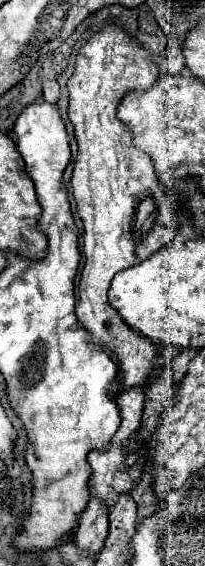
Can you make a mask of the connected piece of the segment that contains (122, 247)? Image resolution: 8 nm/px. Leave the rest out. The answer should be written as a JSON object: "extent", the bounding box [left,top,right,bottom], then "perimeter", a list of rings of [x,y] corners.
{"extent":[68,21,178,387],"perimeter":[[[106,21],[76,55],[76,67],[68,79],[70,107],[68,117],[74,125],[78,141],[78,157],[72,173],[72,191],[78,203],[78,215],[84,223],[84,269],[80,279],[80,293],[76,317],[92,333],[94,341],[106,345],[108,353],[116,353],[120,369],[124,371],[122,383],[126,387],[142,385],[156,377],[160,355],[154,345],[134,333],[108,303],[108,289],[112,277],[128,267],[134,267],[164,245],[168,245],[178,227],[174,203],[166,197],[164,187],[158,183],[154,165],[148,153],[138,149],[126,123],[116,119],[116,107],[130,89],[148,89],[158,77],[158,63],[132,39],[124,25]]]}

